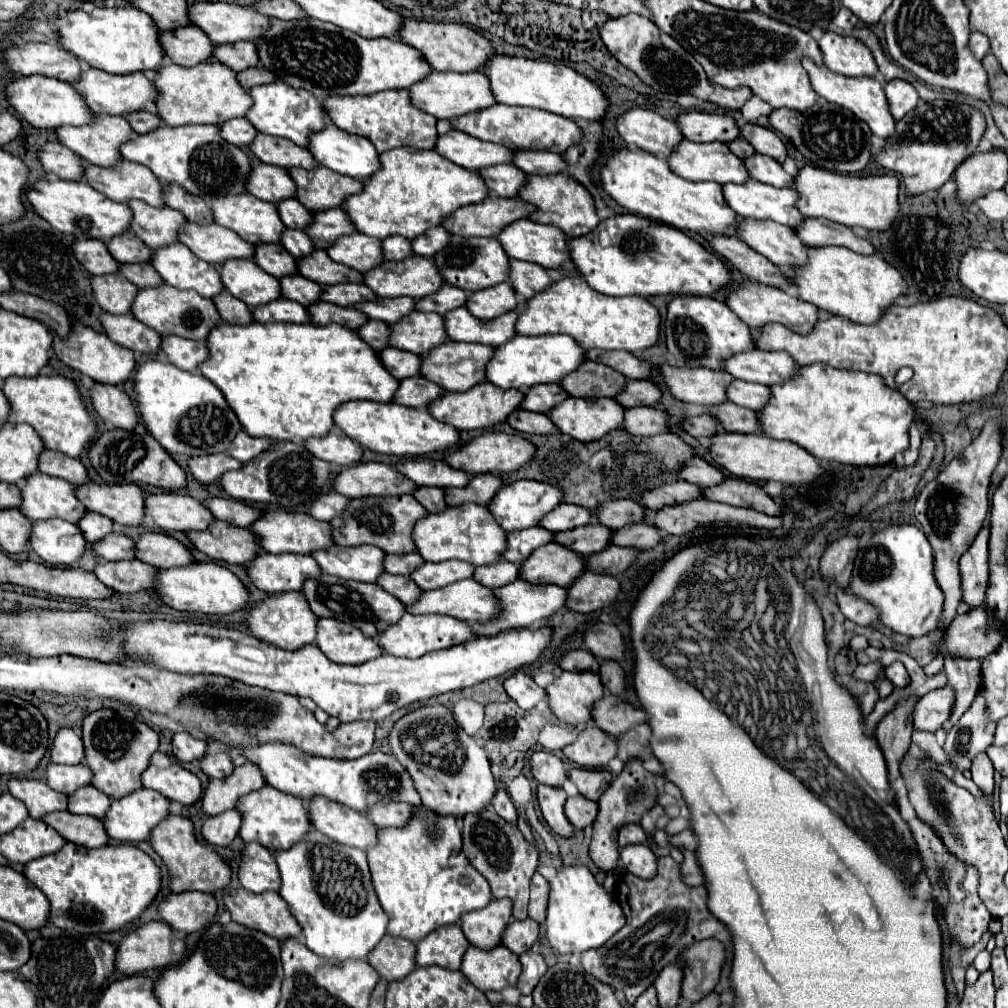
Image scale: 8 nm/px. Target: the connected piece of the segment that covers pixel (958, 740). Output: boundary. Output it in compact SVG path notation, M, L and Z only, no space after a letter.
M979 689L971 707L961 715L961 719L951 727L947 735L943 749L957 765L959 771L969 769L973 757L977 753L983 753L987 745L993 743L997 723L987 721L985 711L987 711L987 705L983 697L983 689Z

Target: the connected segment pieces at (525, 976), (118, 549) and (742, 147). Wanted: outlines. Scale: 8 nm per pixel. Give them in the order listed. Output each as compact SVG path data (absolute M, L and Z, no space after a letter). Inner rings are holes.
M529 949L529 951L525 951L525 953L519 955L519 961L521 961L523 971L521 971L519 981L517 981L515 987L521 991L521 995L531 995L531 991L535 989L535 985L539 983L539 979L547 971L545 959L535 949Z
M113 531L101 541L91 545L91 551L105 561L121 561L121 559L135 559L135 549L133 549L133 539Z
M737 137L735 141L727 143L727 147L729 147L729 151L735 153L739 159L747 159L747 157L751 157L751 153L755 153L755 151L751 149L751 143L747 143L743 137Z

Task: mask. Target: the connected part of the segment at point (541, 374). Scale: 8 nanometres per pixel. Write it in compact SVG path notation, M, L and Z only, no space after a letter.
M515 335L507 343L495 347L493 357L487 361L485 379L501 389L519 389L527 391L539 383L559 383L567 373L575 371L585 361L585 351L563 335L543 335L543 337L525 337Z

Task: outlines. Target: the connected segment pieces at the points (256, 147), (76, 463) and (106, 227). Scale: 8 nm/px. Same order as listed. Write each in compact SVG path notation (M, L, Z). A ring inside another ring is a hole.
M259 133L249 149L253 151L253 155L269 165L277 165L277 167L303 167L303 169L313 169L317 163L313 161L311 153L307 153L305 147L297 147L291 145L291 141L283 141L265 133Z
M43 449L39 455L39 471L45 475L53 475L53 477L61 477L73 485L81 485L87 483L87 469L81 465L79 459L75 457L67 457L63 453L55 453L51 449Z
M63 179L35 181L27 189L27 201L33 207L33 211L41 219L45 219L51 227L55 227L61 233L75 235L77 239L91 237L107 241L119 233L125 233L131 223L131 209L127 203L115 203L83 181L63 181Z

